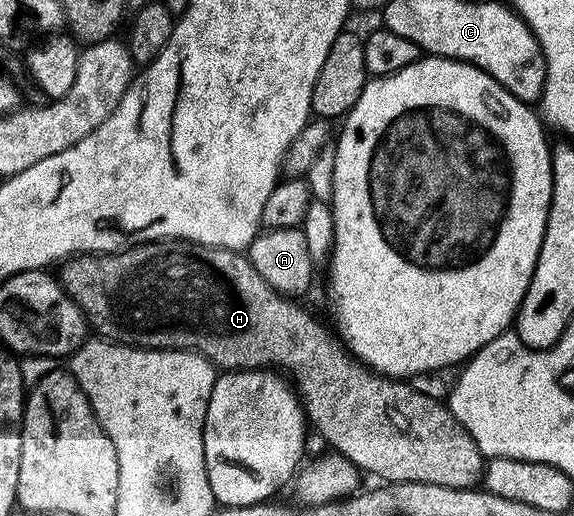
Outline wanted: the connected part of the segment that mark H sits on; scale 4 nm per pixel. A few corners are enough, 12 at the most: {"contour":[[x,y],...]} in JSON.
{"contour":[[78,254],[98,337],[277,366],[308,423],[385,482],[474,489],[448,405],[361,363],[248,255]]}

